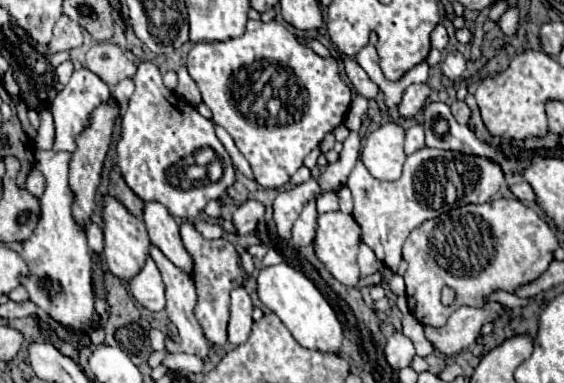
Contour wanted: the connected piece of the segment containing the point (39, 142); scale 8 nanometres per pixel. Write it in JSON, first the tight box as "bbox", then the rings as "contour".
{"bbox":[34,110,54,150],"contour":[[[42,110],[40,112],[40,128],[38,128],[38,136],[34,138],[36,148],[38,150],[50,150],[54,144],[54,122],[50,116],[50,110]]]}

